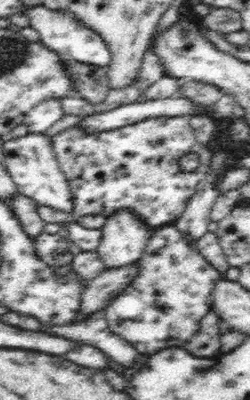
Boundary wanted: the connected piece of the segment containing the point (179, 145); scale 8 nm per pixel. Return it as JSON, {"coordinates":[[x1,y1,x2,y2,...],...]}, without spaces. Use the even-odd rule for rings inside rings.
{"coordinates":[[189,116,153,117,98,134,88,134,76,125,54,136,51,144,61,170,68,180,74,202,72,213,76,217,102,215,109,218,118,210,130,210,152,229,171,224,184,213,198,183,208,173,213,153,195,138],[186,153,196,153,199,157,199,166,192,172,184,172,178,164,178,159]]}

